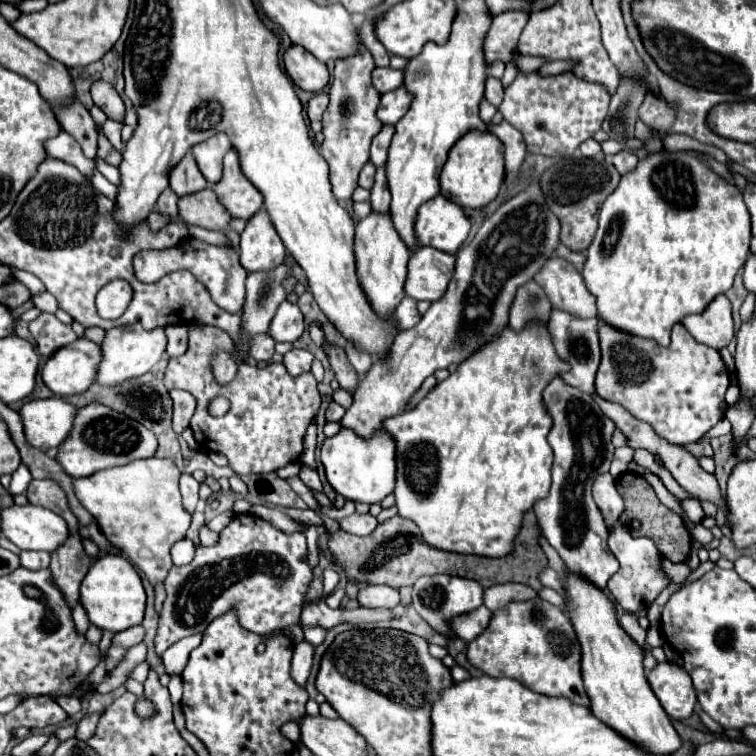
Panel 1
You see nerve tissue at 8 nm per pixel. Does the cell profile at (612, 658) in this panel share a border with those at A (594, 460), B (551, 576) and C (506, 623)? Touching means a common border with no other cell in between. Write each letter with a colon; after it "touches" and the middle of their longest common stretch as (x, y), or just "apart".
A: touches (587, 579)
B: touches (562, 585)
C: touches (580, 654)

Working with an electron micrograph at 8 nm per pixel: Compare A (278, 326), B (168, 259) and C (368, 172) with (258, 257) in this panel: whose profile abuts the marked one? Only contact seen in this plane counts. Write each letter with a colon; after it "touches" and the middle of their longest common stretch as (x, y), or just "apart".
A: apart
B: touches (240, 262)
C: apart

